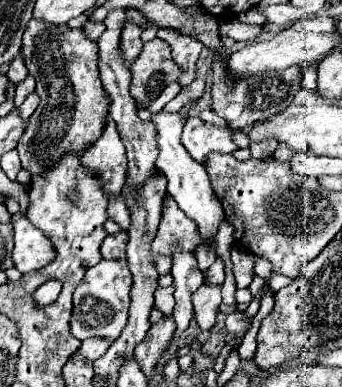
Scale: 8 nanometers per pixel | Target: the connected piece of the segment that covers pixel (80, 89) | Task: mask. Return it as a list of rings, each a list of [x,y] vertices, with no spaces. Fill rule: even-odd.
[[[31,18],[25,32],[23,32],[23,44],[21,52],[25,58],[25,66],[29,74],[37,82],[37,94],[41,96],[41,104],[35,110],[35,114],[29,120],[27,130],[19,138],[17,150],[21,156],[21,164],[25,170],[31,174],[41,174],[49,166],[53,166],[63,154],[67,152],[83,152],[97,136],[101,136],[103,126],[105,126],[105,116],[107,116],[107,106],[109,106],[109,96],[101,88],[99,80],[99,68],[97,68],[97,42],[89,40],[83,32],[83,28],[69,28],[67,24],[49,24],[45,20],[35,20]]]

